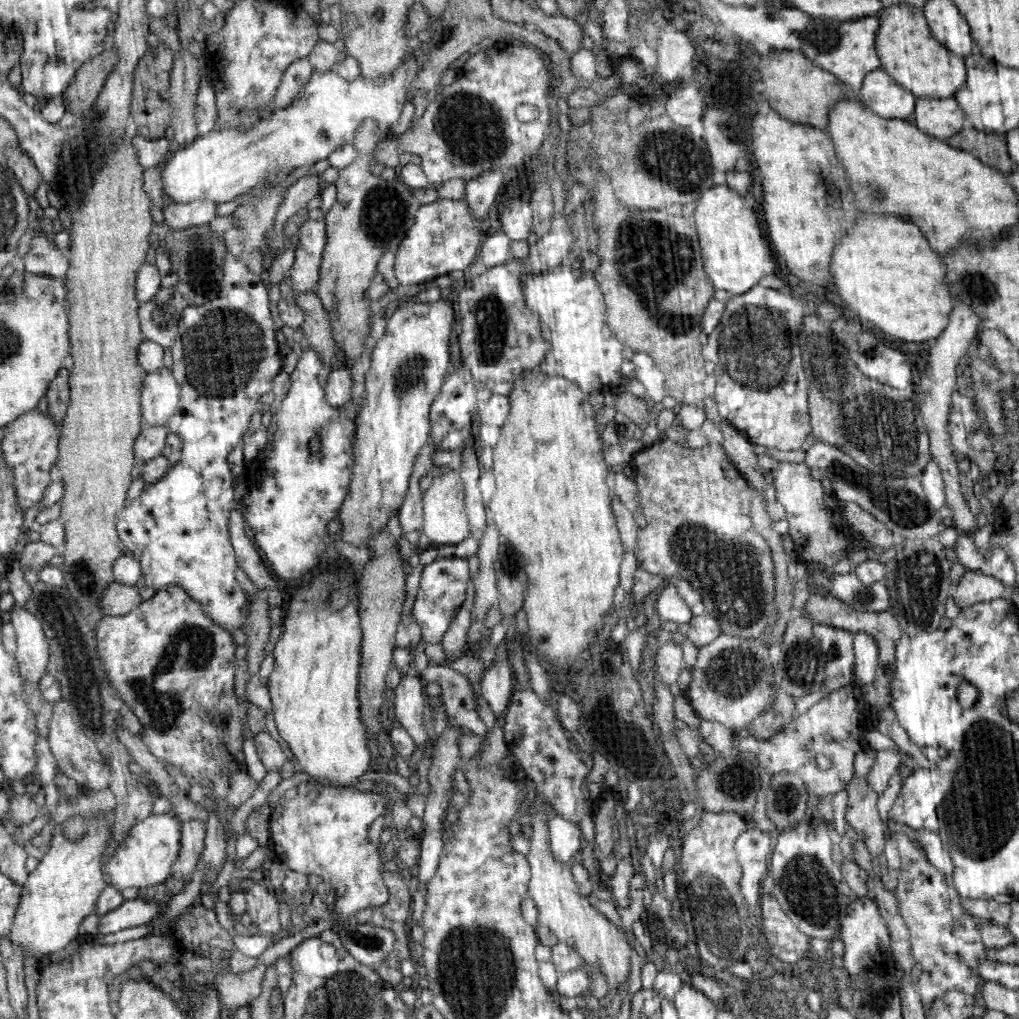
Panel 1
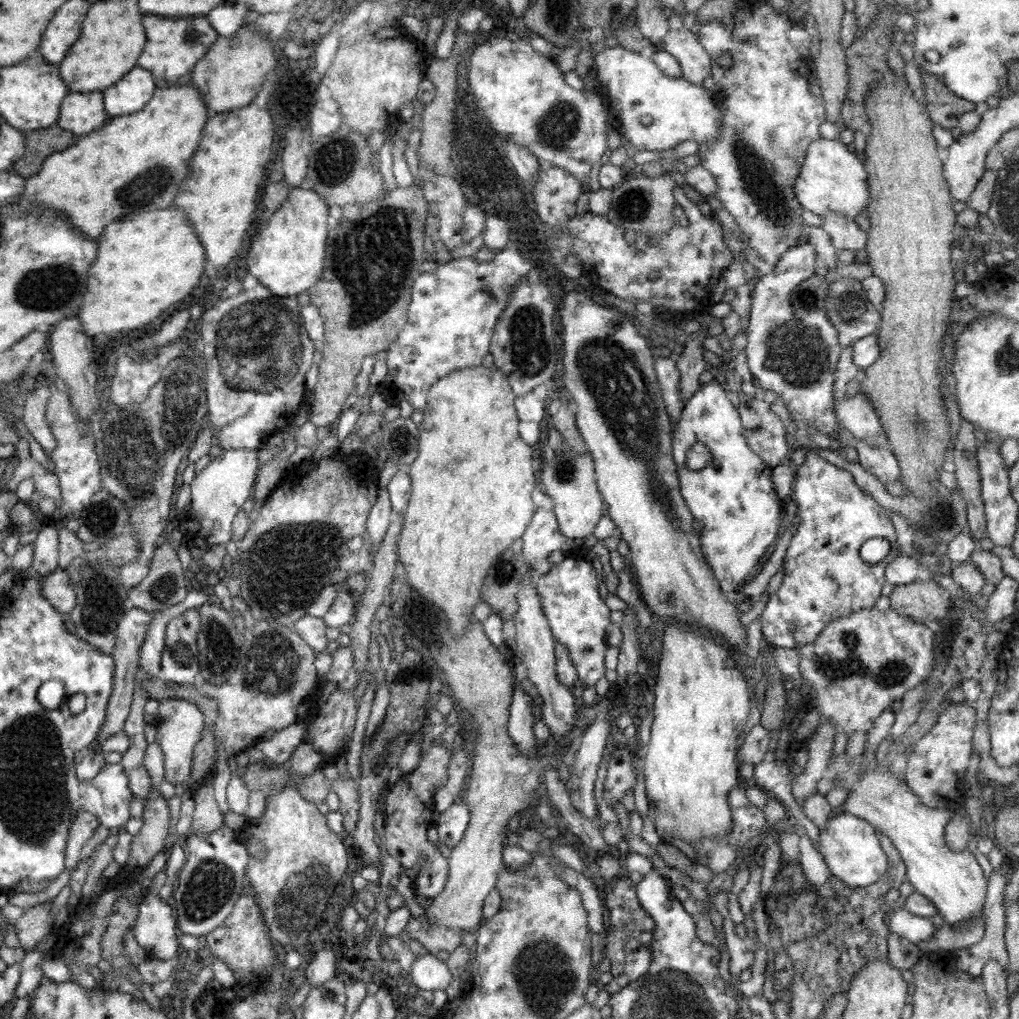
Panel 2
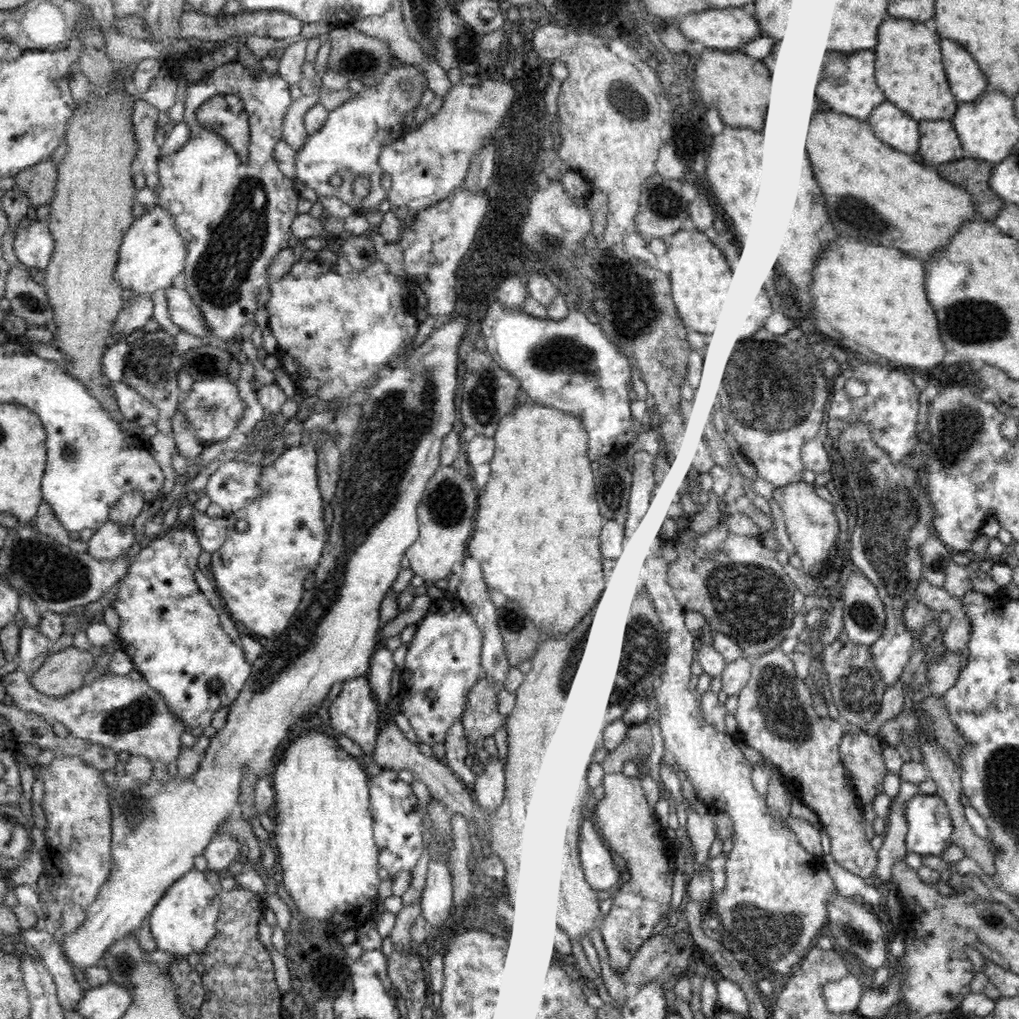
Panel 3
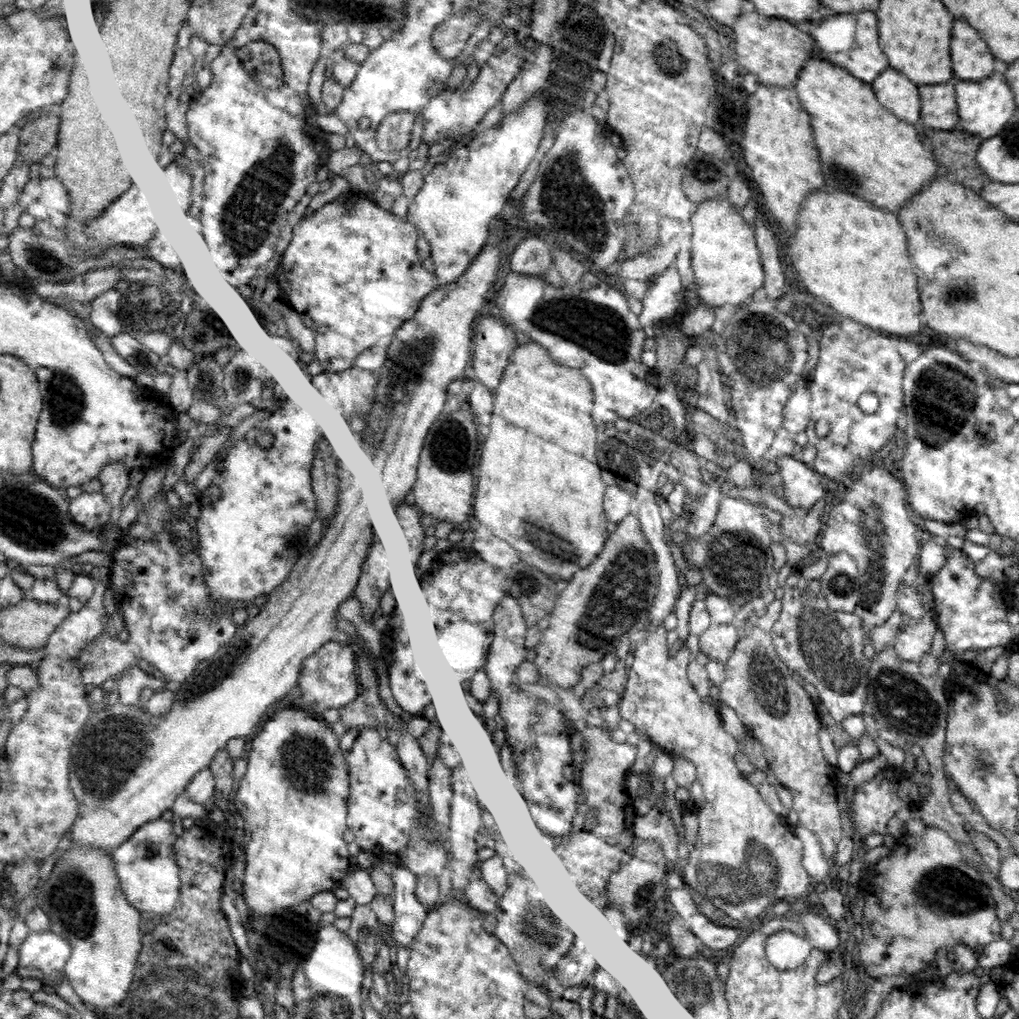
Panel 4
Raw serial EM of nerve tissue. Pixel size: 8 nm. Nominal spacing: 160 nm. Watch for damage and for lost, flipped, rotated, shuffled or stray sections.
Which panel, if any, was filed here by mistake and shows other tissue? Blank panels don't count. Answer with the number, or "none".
none

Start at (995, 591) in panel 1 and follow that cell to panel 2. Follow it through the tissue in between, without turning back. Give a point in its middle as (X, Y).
(58, 589)

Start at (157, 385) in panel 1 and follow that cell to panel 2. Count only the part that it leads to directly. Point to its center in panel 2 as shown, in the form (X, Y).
(854, 414)

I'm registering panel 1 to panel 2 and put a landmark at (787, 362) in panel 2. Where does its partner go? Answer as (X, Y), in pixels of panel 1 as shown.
(231, 362)

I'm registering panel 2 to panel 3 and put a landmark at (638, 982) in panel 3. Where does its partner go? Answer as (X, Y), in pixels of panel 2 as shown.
(425, 931)

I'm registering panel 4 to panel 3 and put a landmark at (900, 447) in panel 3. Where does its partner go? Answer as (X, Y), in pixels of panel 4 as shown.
(884, 418)

